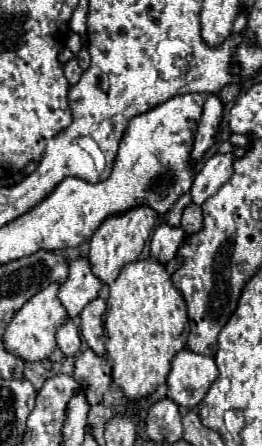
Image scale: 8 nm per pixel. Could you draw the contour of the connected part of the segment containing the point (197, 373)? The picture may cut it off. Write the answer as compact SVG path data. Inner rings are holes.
M184 348L172 360L172 370L168 374L168 398L178 406L196 408L216 378L218 368L212 356L194 354Z

